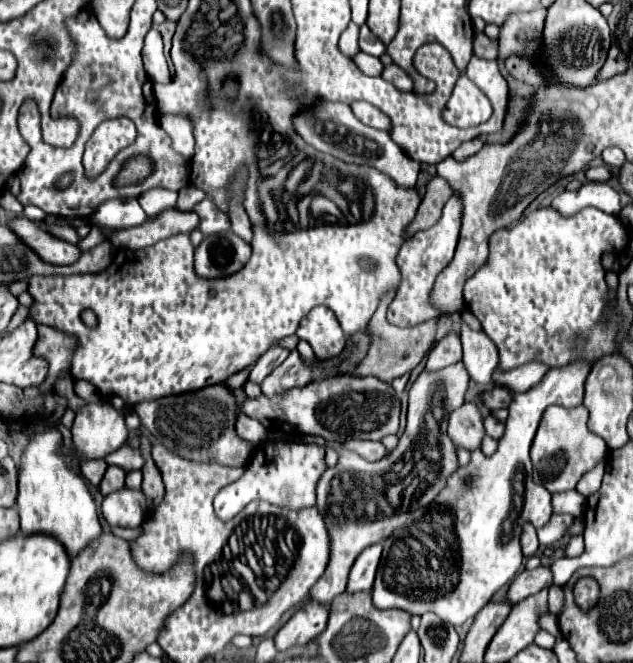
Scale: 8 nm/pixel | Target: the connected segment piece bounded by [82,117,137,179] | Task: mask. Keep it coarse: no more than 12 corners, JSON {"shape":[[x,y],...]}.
{"shape":[[125,117],[102,123],[86,143],[88,179],[137,137]]}

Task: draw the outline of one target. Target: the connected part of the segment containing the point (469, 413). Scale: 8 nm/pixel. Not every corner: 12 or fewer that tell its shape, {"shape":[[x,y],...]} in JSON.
{"shape":[[476,403],[448,415],[448,435],[456,447],[480,447],[484,415]]}

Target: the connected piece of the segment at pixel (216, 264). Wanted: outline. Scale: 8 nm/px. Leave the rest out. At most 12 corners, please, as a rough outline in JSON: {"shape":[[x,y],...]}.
{"shape":[[232,231],[208,235],[194,269],[204,279],[238,273],[252,247]]}

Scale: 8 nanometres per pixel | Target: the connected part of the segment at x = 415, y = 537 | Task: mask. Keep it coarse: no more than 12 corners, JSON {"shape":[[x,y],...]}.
{"shape":[[586,363],[516,393],[474,451],[382,545],[378,609],[454,627],[512,583],[552,515],[530,445],[576,407]]}

